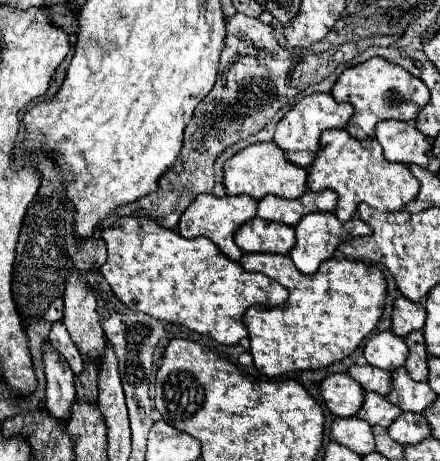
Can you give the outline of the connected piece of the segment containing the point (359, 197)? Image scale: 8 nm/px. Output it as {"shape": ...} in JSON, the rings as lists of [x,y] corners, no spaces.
{"shape":[[[325,130],[319,138],[319,152],[307,170],[307,186],[313,192],[321,192],[331,188],[337,192],[337,208],[335,216],[345,222],[351,220],[361,202],[367,202],[373,208],[383,212],[401,210],[407,202],[411,202],[419,192],[419,180],[411,174],[409,166],[401,162],[389,162],[383,156],[381,144],[371,140],[357,140],[349,136],[345,130]]]}

